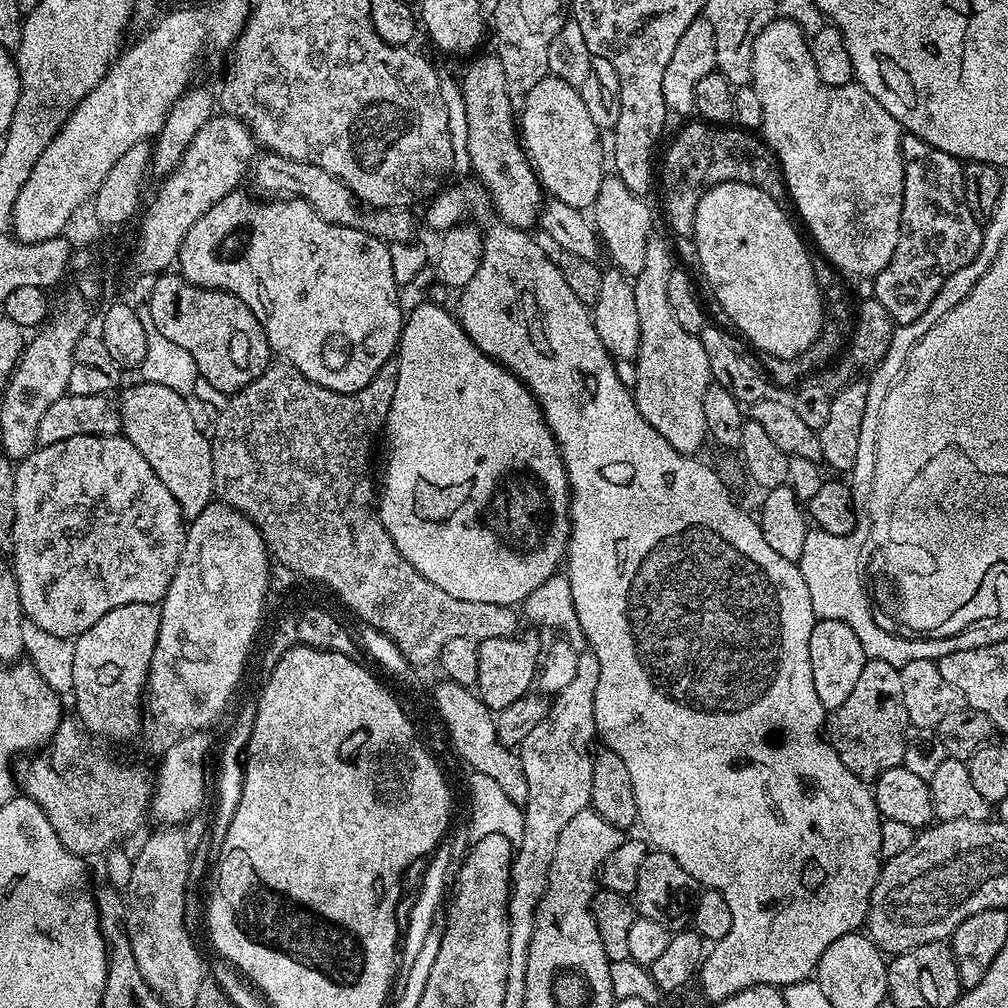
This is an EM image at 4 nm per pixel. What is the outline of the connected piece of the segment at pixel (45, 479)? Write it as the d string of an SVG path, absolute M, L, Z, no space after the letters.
M123 434L115 436L79 436L66 438L66 442L54 442L37 447L36 451L16 464L14 478L14 530L12 541L14 550L10 554L12 571L16 573L18 594L22 594L22 610L27 620L34 622L34 626L42 626L49 634L58 638L72 640L80 636L98 618L110 614L110 610L118 610L118 606L131 604L159 605L164 599L166 590L174 578L174 570L178 570L178 558L182 558L186 521L178 502L174 502L174 494L162 486L162 478L154 474L150 462L138 454L138 450Z

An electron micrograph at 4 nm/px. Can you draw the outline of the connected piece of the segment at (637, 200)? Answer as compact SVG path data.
M615 174L605 175L602 186L598 190L598 198L590 209L590 219L606 247L612 255L615 267L629 277L636 277L646 262L648 242L653 239L652 208L643 195L631 192L626 186L624 177Z

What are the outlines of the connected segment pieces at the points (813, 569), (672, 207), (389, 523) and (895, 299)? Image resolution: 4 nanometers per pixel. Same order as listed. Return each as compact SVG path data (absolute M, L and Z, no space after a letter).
M810 530L806 534L806 542L802 545L802 554L798 561L802 578L806 578L806 590L810 590L810 602L817 618L821 620L837 620L846 622L854 634L858 634L858 642L862 642L862 650L869 660L881 660L897 666L905 664L910 656L898 656L904 650L902 636L887 633L878 626L874 609L868 605L868 592L864 589L864 572L860 569L860 548L852 536L826 534L819 530Z
M707 122L688 124L664 152L664 165L658 168L658 192L664 203L664 216L680 236L692 236L692 223L698 202L714 186L726 182L749 184L783 205L789 199L784 171L772 149L759 135L739 126L721 126Z
M420 304L405 319L404 329L400 331L396 365L398 366L398 386L394 386L394 402L390 402L390 414L386 425L386 436L388 432L388 461L384 464L384 488L382 484L382 491L378 496L378 511L382 526L386 526L390 538L394 538L394 546L398 546L402 558L406 558L406 562L410 562L410 566L414 566L414 570L418 570L418 574L422 574L422 578L434 582L434 586L438 586L438 590L446 590L446 594L454 594L454 598L466 602L523 605L524 599L530 594L534 594L534 590L538 590L538 586L542 586L542 582L546 582L546 578L557 575L559 568L556 567L559 564L561 567L565 563L568 555L568 535L572 533L572 518L568 515L568 505L570 503L568 475L564 469L564 460L560 457L560 448L552 436L552 431L548 428L548 423L544 420L544 411L541 410L539 402L532 396L532 391L513 372L503 368L496 360L491 360L482 350L478 350L478 346L474 346L472 339L464 333L464 327L461 326L459 319L453 313L451 316L446 309L439 308L436 304Z
M911 134L901 135L900 149L904 159L904 197L902 198L902 218L900 219L900 237L898 246L894 246L894 258L871 281L872 296L886 306L890 318L898 324L909 324L914 318L922 318L926 306L934 302L934 294L942 290L946 278L954 270L962 270L966 262L974 262L980 252L984 230L981 221L970 214L966 206L966 190L962 186L964 164L956 157L930 146L922 138Z

